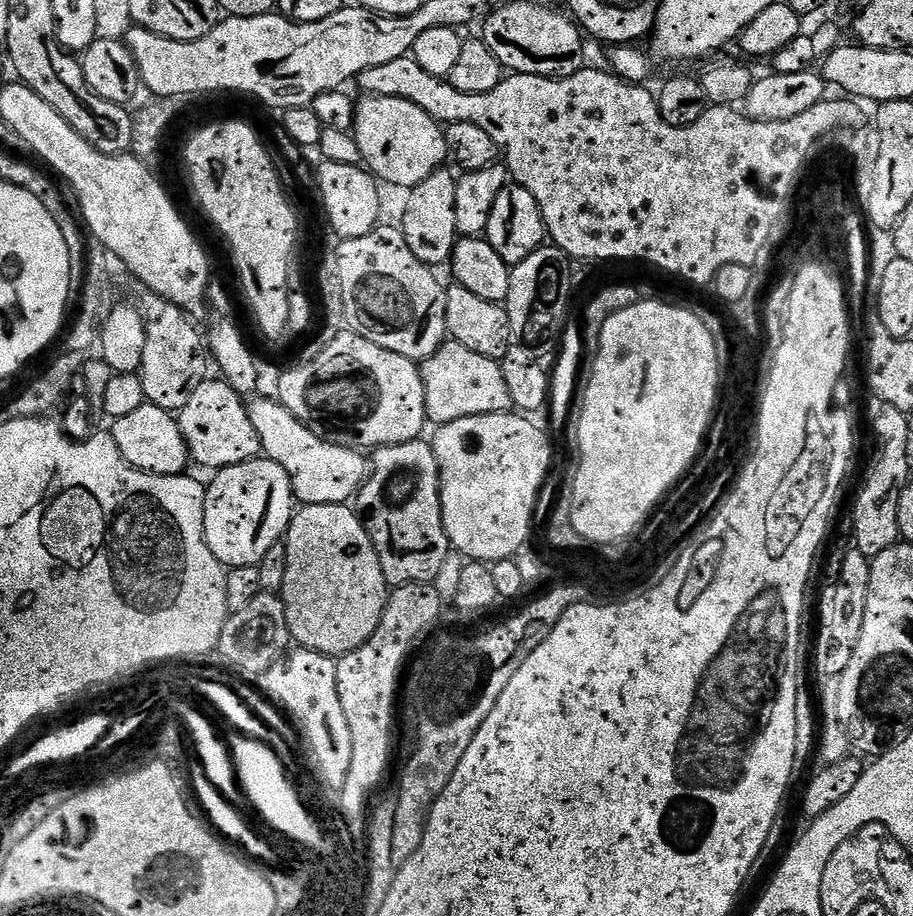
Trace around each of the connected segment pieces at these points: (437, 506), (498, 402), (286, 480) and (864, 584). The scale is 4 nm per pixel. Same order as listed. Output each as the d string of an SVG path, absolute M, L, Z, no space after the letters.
M427 439L375 449L370 456L367 480L354 497L354 508L364 521L389 586L435 581L450 545L442 522L440 467Z
M449 339L429 360L423 361L420 373L426 390L426 410L433 425L449 424L467 416L507 412L513 407L500 361L482 358L482 354L466 350L466 346L454 339Z
M267 458L247 460L229 468L221 468L215 473L212 481L207 481L204 493L204 537L206 546L223 564L225 569L238 566L258 566L262 558L266 558L266 550L270 546L281 543L285 539L288 523L294 515L294 497L291 479L286 470Z
M849 550L840 564L840 577L820 596L820 633L816 636L816 672L820 678L841 676L854 658L854 646L858 634L862 634L862 622L866 610L866 598L870 590L869 557Z

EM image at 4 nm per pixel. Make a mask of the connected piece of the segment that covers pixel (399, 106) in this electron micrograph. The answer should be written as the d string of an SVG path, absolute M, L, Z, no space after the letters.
M365 95L363 99L356 105L354 135L361 161L377 181L410 190L449 159L445 129L426 110L402 98Z

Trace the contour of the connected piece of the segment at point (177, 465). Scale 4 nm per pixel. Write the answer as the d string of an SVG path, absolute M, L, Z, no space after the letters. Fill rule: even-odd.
M145 402L126 417L113 419L110 425L110 435L130 466L159 476L182 476L189 471L188 443L180 429L179 419L173 413Z

